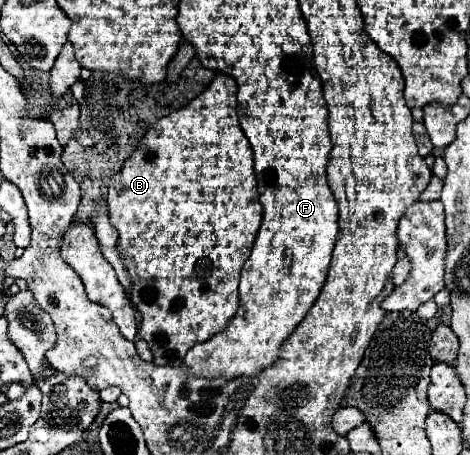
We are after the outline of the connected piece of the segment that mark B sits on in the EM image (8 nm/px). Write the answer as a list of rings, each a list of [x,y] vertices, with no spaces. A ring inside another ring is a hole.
[[[218,73],[214,77],[214,81],[210,83],[210,87],[206,91],[202,91],[198,97],[194,97],[188,105],[172,111],[170,115],[162,117],[146,135],[144,139],[138,143],[138,149],[128,157],[130,161],[124,161],[124,167],[110,179],[110,187],[108,187],[108,211],[110,211],[110,223],[118,229],[120,233],[120,245],[118,251],[126,263],[126,269],[132,277],[132,293],[130,293],[130,301],[134,303],[134,307],[142,313],[142,329],[140,329],[140,337],[148,343],[150,351],[154,353],[154,363],[156,365],[170,365],[170,367],[178,367],[188,349],[194,347],[196,343],[204,343],[208,341],[212,335],[216,335],[218,331],[224,329],[224,325],[228,325],[230,317],[234,317],[236,309],[238,309],[238,279],[240,279],[240,269],[244,265],[244,261],[250,257],[250,247],[256,239],[256,233],[260,229],[260,221],[262,221],[262,205],[258,201],[258,187],[256,187],[256,173],[254,173],[254,155],[250,149],[250,143],[238,123],[238,115],[236,115],[236,81],[224,73]]]

